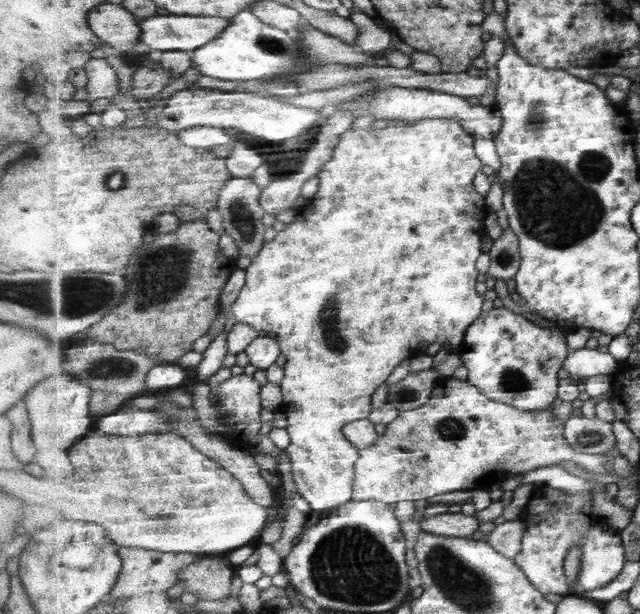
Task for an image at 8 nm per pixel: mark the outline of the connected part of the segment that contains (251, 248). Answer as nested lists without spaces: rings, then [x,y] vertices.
[[[234,177],[224,192],[221,192],[220,203],[218,208],[222,217],[224,218],[224,227],[226,231],[235,239],[240,251],[240,255],[249,256],[252,261],[257,257],[262,247],[266,244],[265,233],[267,233],[267,226],[263,223],[266,209],[260,201],[263,189],[255,183],[250,177]]]

